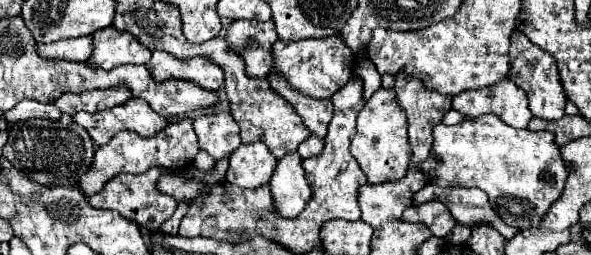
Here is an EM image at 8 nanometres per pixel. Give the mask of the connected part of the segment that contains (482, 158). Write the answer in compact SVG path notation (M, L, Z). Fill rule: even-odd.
M485 114L477 120L467 118L455 126L439 124L435 126L433 136L433 150L419 166L419 170L429 176L429 184L441 188L481 188L489 196L493 210L509 226L521 230L539 226L551 204L561 196L563 184L569 176L551 132L517 130L493 114Z

